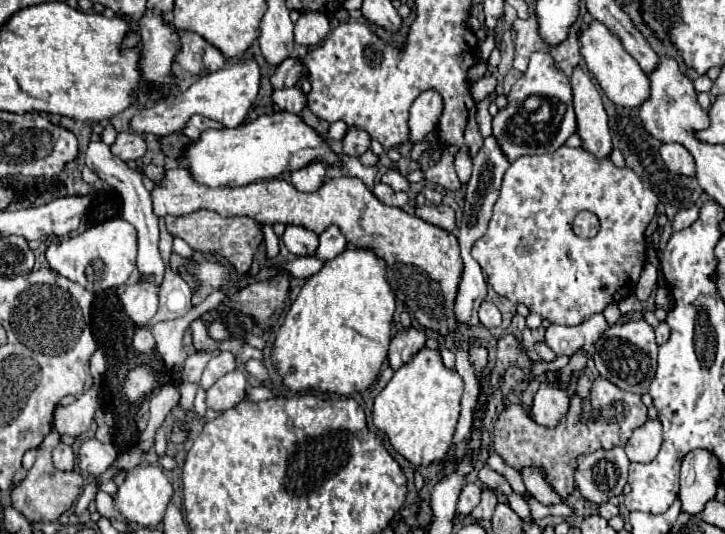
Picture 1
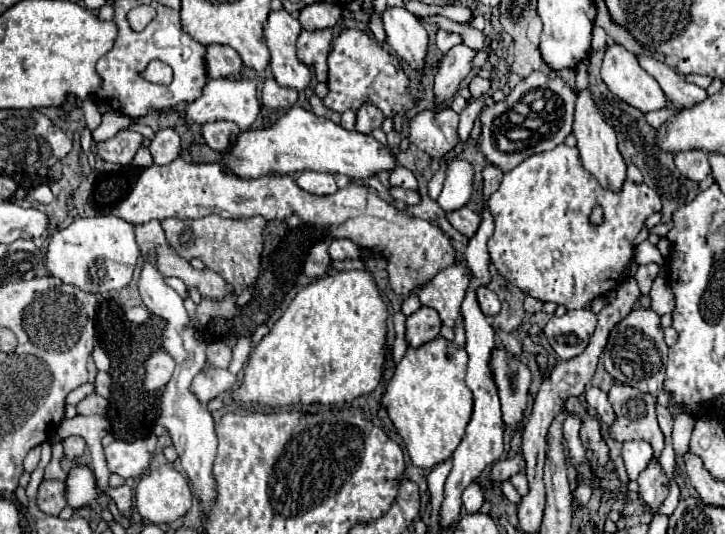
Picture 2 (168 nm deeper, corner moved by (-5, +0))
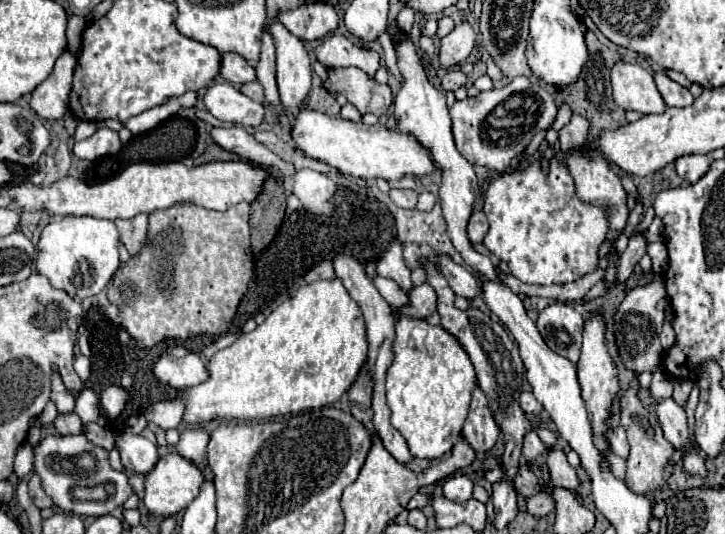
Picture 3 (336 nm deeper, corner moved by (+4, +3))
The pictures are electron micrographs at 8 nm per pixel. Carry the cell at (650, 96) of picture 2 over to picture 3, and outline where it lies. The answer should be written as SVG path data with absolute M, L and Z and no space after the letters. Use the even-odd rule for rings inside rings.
M617 62L611 70L613 100L625 110L635 110L639 114L661 114L665 112L665 102L653 82L653 74L639 64Z

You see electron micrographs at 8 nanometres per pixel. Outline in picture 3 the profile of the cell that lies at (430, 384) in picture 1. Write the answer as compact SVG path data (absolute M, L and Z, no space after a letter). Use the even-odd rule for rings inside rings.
M399 316L395 322L395 342L393 342L393 364L387 370L387 406L391 408L391 424L403 434L409 450L415 458L435 460L447 454L461 434L461 426L467 418L473 386L477 386L477 376L473 364L463 350L463 346L449 334L443 326L431 326L421 318Z

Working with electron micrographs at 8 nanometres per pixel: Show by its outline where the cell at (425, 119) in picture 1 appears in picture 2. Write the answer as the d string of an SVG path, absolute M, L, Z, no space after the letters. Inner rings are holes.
M464 43L452 47L444 55L442 65L440 65L436 79L434 79L434 105L438 109L442 109L444 101L448 101L456 95L460 83L468 77L470 69L472 69L470 61L474 55L476 55L476 51L472 51Z

